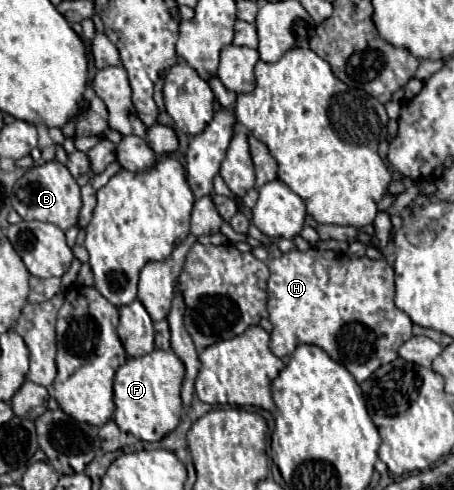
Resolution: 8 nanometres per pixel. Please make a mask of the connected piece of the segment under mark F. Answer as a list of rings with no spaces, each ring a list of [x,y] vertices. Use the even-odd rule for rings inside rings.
[[[154,349],[144,357],[130,357],[114,379],[114,421],[124,433],[132,433],[136,439],[156,443],[164,435],[176,429],[182,415],[180,387],[184,379],[184,363],[172,353]]]

